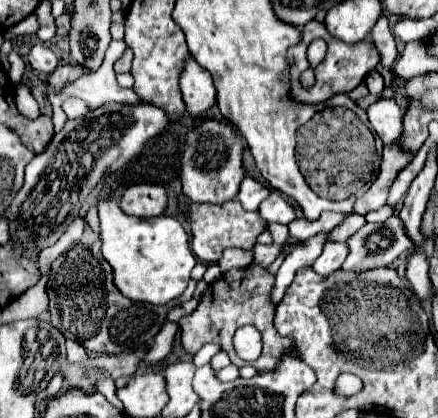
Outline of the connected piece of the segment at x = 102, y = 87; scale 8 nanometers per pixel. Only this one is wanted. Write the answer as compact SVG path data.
M112 40L110 48L108 48L108 58L94 74L82 76L70 84L64 84L62 88L48 86L46 94L48 94L48 100L50 100L52 110L54 110L52 120L54 120L56 132L64 126L64 112L60 112L60 108L62 108L62 102L68 98L82 98L86 104L90 104L92 110L106 104L106 102L136 104L140 100L134 94L134 90L126 90L126 88L118 86L114 70L112 70L112 64L120 58L124 48L126 48L124 40Z

